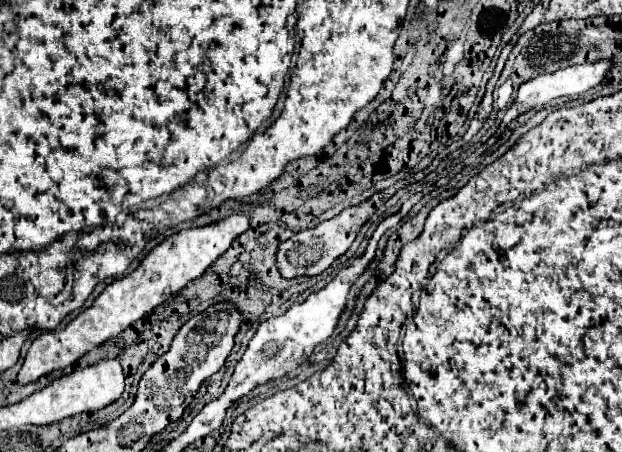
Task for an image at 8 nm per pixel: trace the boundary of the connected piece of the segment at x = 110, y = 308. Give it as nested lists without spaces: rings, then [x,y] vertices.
[[[230,214],[228,218],[210,224],[206,228],[182,230],[172,238],[168,238],[166,242],[162,242],[160,246],[156,246],[130,276],[118,278],[112,284],[108,284],[106,290],[94,300],[94,304],[88,310],[84,310],[76,320],[72,320],[64,330],[44,332],[32,342],[26,360],[16,376],[18,386],[36,382],[40,376],[52,370],[62,370],[66,366],[72,366],[86,352],[120,336],[136,320],[142,320],[156,306],[160,306],[170,296],[184,290],[192,280],[200,278],[246,230],[248,230],[248,214]]]

